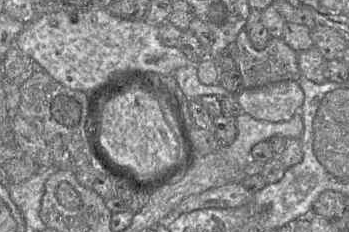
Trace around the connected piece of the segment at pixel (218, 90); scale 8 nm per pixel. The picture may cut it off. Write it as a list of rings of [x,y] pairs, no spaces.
[[[188,63],[186,66],[178,68],[174,71],[173,76],[181,91],[189,100],[197,100],[204,95],[228,97],[232,94],[220,84],[202,84],[197,75],[196,64]]]

